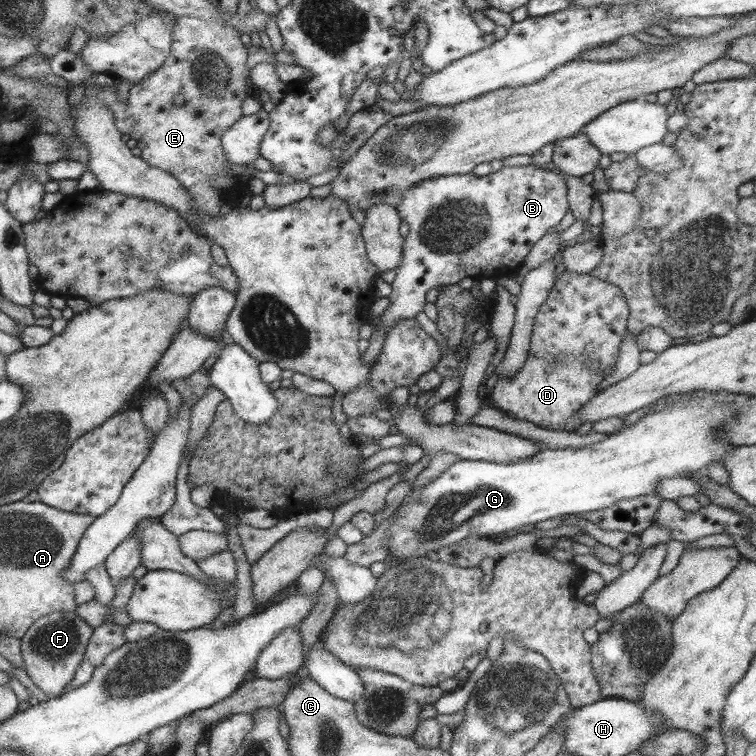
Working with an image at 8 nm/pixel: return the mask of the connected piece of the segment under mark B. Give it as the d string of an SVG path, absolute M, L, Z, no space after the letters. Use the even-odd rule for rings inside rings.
M533 164L529 166L503 167L494 174L478 177L470 174L451 174L447 177L428 178L419 182L403 194L397 209L409 224L409 235L404 242L402 262L396 269L396 276L389 295L391 305L381 315L382 322L373 329L364 363L374 364L383 350L383 342L395 324L404 319L415 318L424 310L426 294L440 285L451 285L464 280L466 276L478 281L483 278L497 279L508 276L508 272L522 266L530 246L534 246L550 228L558 226L568 212L568 187L562 173L542 170Z

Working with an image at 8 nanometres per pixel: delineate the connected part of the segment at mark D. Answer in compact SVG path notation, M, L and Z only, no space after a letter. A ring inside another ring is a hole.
M565 270L535 316L528 361L518 373L510 377L497 375L492 402L497 409L513 418L546 429L575 432L584 424L584 420L579 418L580 412L600 394L599 385L604 380L604 368L619 362L619 350L628 330L628 319L627 297L615 283L604 282L591 273L572 274Z

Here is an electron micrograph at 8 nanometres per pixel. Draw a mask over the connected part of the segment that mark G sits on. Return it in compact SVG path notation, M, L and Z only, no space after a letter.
M718 402L714 407L696 404L674 406L662 413L646 415L634 425L623 427L596 444L576 449L546 448L535 456L508 464L460 459L448 470L442 471L437 479L423 484L419 489L412 486L404 502L395 511L396 518L388 529L387 553L396 562L402 562L419 556L426 557L427 552L437 552L471 536L499 542L507 538L506 532L526 524L592 513L614 506L616 502L656 494L655 486L661 478L685 476L686 473L704 470L712 463L721 464L723 458L735 449L732 443L722 437L722 428L728 419L736 417L738 405Z

